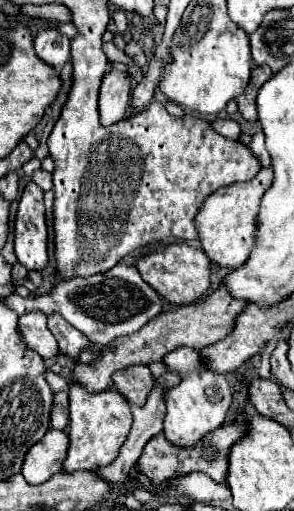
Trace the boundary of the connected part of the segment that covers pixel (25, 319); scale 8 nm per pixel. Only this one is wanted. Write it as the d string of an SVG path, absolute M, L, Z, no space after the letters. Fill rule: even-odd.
M30 311L18 319L18 335L26 341L26 347L34 349L42 359L58 355L58 343L46 327L46 313Z

